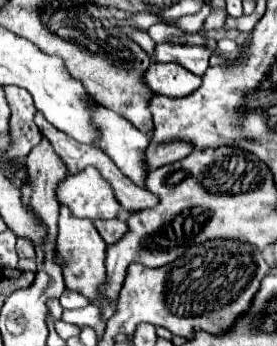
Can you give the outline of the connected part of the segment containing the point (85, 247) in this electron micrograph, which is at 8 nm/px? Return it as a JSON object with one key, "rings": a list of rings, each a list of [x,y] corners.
{"rings":[[[61,205],[61,213],[59,213],[59,235],[57,235],[57,249],[61,253],[61,257],[65,257],[65,269],[63,269],[63,277],[65,277],[65,285],[71,291],[79,291],[85,297],[89,297],[91,303],[99,305],[103,309],[103,315],[113,315],[115,305],[109,305],[105,299],[99,301],[99,285],[105,281],[105,253],[107,253],[107,245],[101,239],[99,231],[95,229],[91,219],[77,219],[73,217],[73,213],[69,213],[69,207]]]}

